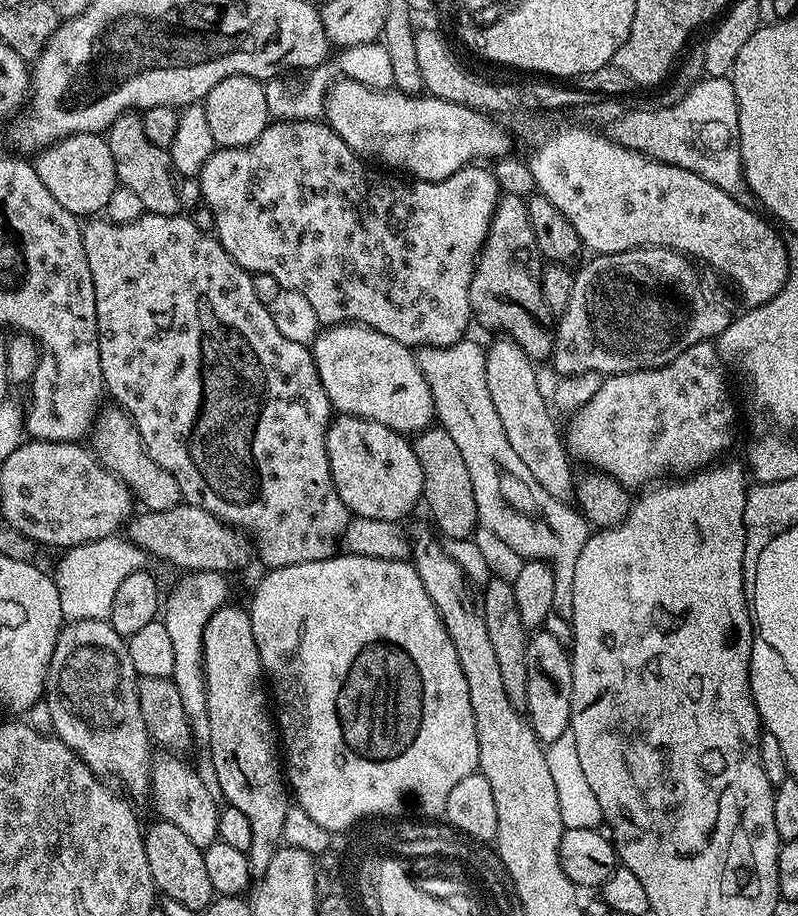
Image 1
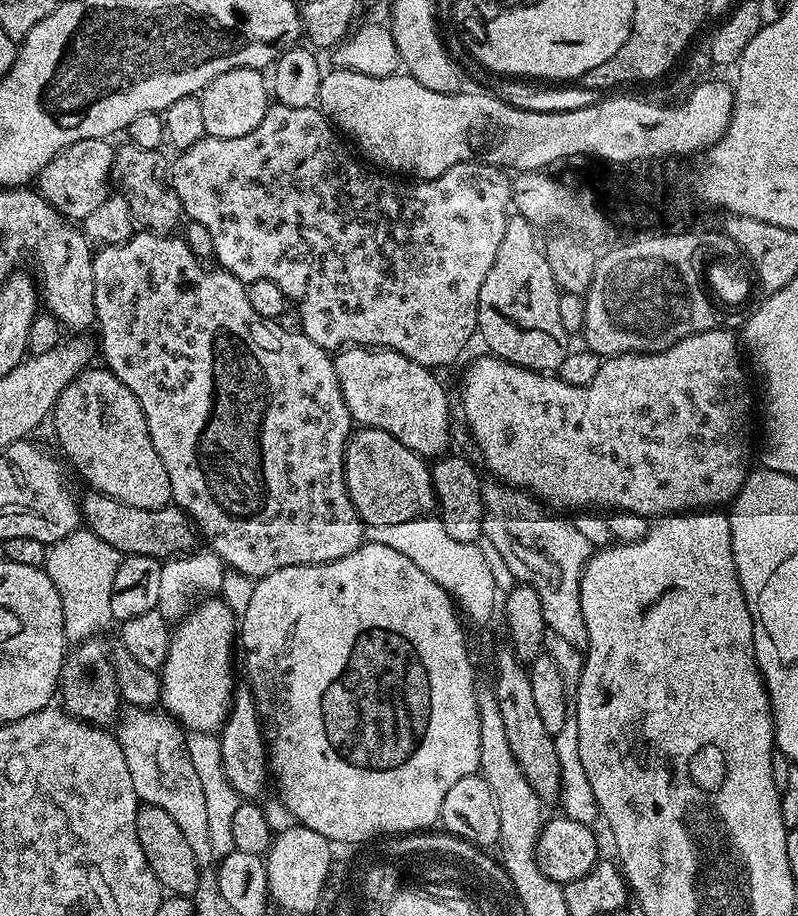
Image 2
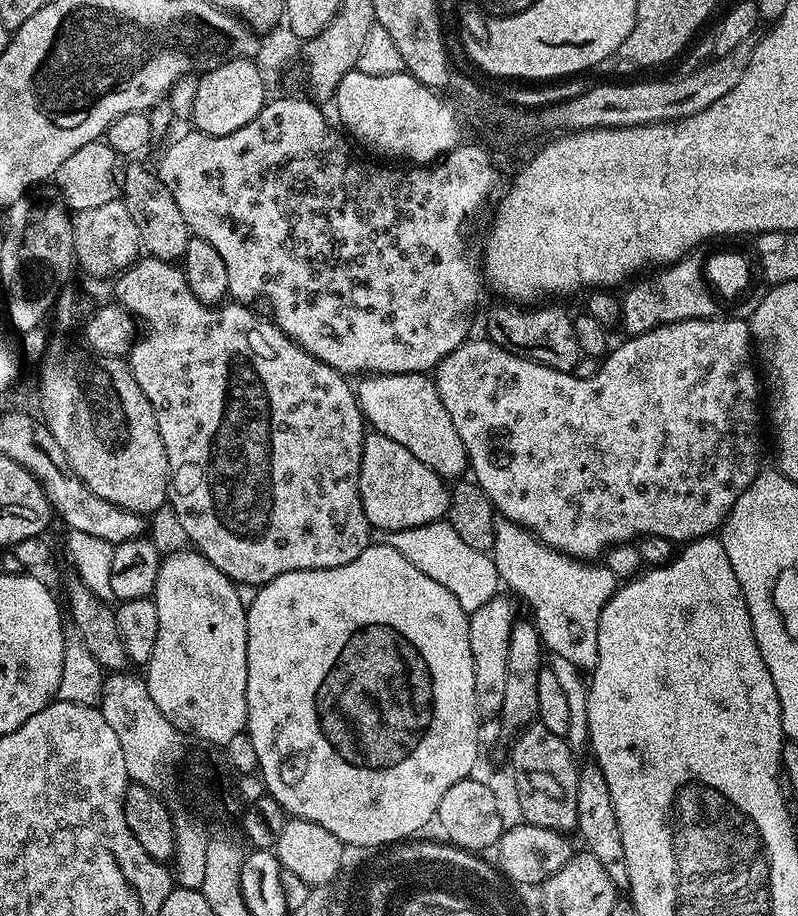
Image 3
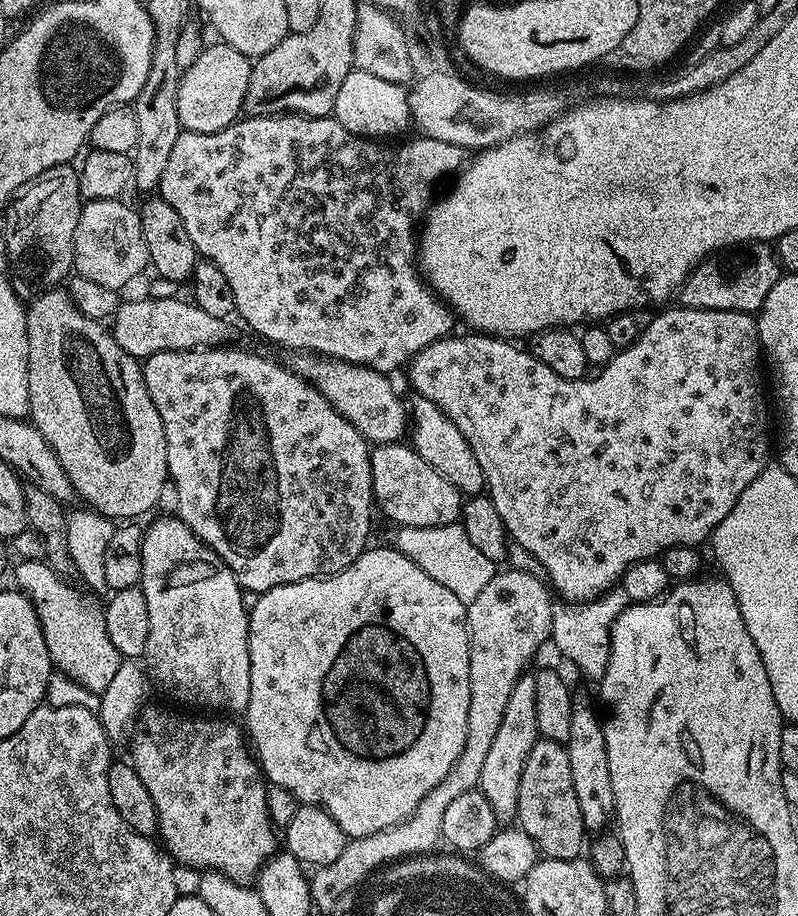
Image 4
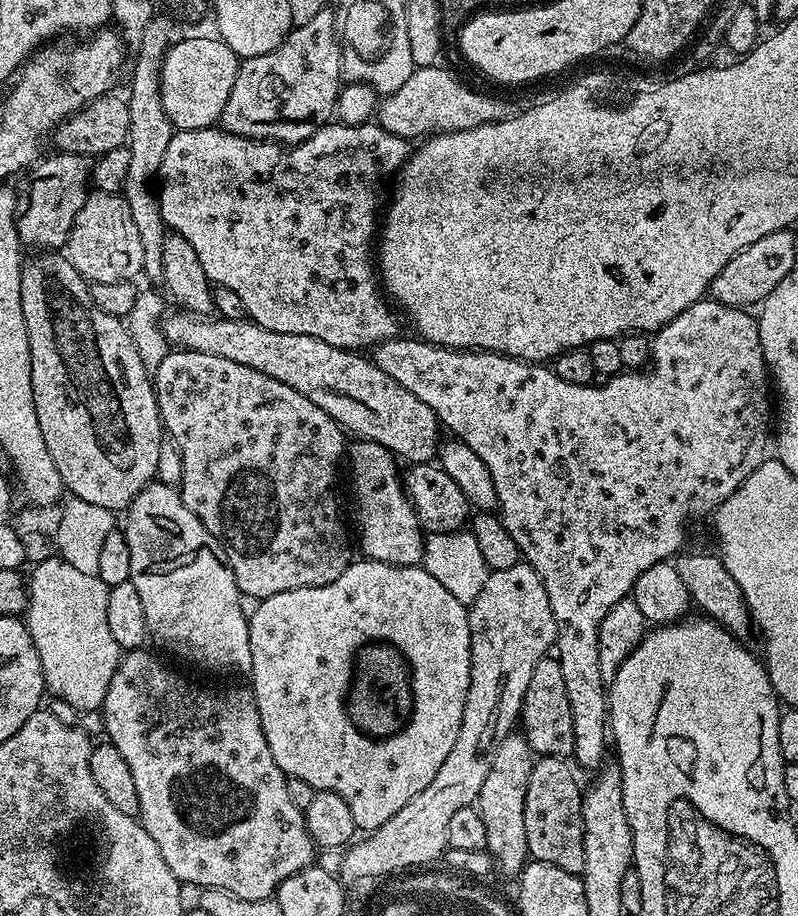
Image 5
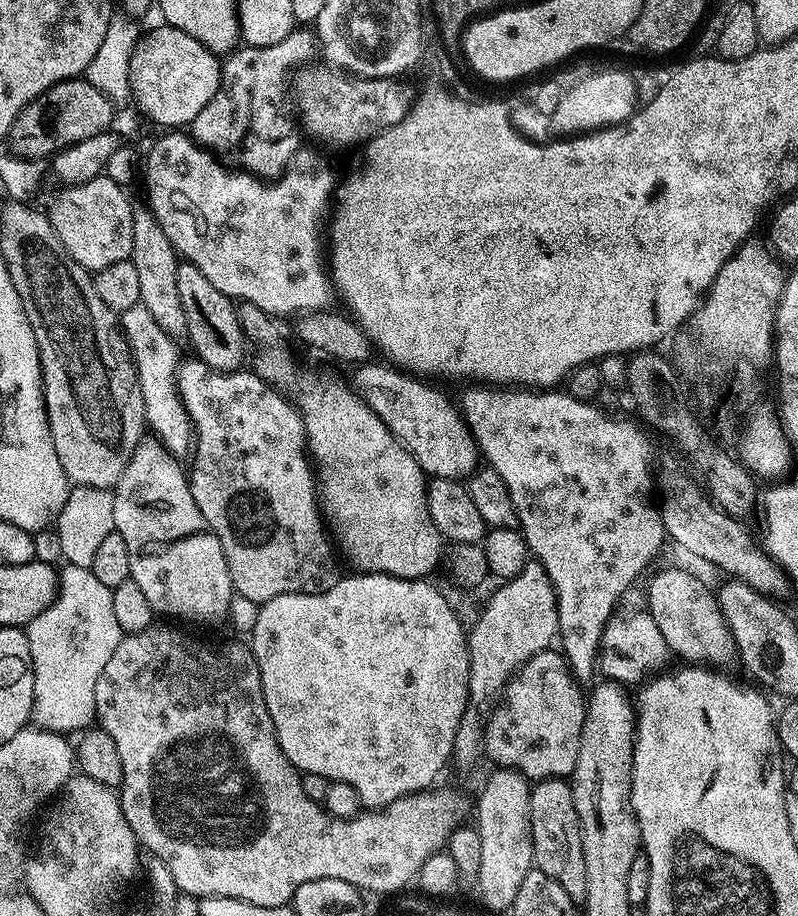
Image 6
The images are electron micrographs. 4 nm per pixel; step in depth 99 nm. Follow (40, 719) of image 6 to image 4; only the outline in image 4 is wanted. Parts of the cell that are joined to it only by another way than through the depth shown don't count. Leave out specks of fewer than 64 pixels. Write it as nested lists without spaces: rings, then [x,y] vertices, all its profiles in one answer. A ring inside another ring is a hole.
[[[20,560],[15,587],[32,601],[53,665],[86,690],[101,694],[113,681],[122,661],[106,634],[103,607],[87,600],[72,582],[56,573],[44,560]]]

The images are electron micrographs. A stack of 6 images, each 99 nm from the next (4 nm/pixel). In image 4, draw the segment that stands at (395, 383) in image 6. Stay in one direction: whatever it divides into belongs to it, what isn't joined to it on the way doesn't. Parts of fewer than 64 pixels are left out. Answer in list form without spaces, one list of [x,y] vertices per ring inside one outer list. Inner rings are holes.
[[[176,296],[143,298],[121,303],[110,321],[114,339],[131,356],[147,358],[156,352],[190,352],[202,348],[218,348],[229,343],[232,328],[222,316],[206,314],[199,306]],[[302,352],[293,357],[293,360],[290,360],[292,371],[297,372],[304,380],[309,380],[327,398],[330,406],[334,406],[338,414],[342,414],[363,434],[365,440],[378,445],[394,444],[405,439],[410,428],[410,412],[406,404],[400,401],[399,394],[392,389],[392,384],[388,381],[391,379],[385,373],[376,372],[364,364],[347,364],[341,360],[330,360],[327,356],[317,356],[310,352]]]

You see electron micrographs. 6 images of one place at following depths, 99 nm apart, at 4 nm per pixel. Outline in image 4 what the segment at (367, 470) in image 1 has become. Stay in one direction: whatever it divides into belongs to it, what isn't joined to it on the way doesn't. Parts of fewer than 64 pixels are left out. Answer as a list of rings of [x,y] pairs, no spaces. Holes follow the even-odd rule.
[[[397,442],[394,444],[378,444],[371,449],[372,454],[372,498],[377,509],[384,511],[384,516],[388,520],[393,520],[396,524],[401,524],[405,529],[410,526],[446,526],[455,524],[460,519],[462,507],[462,497],[460,491],[434,466],[429,466],[420,455],[407,443]]]

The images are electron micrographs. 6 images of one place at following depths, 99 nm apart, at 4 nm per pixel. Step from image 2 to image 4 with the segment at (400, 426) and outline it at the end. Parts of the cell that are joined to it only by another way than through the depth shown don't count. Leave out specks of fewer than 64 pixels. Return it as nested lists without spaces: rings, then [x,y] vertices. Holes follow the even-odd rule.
[[[416,396],[413,401],[410,404],[410,447],[429,466],[434,466],[434,470],[438,470],[438,474],[442,474],[450,486],[457,488],[461,497],[481,495],[486,488],[482,466],[478,466],[478,458],[474,458],[474,450],[470,450],[470,442],[462,438],[462,430],[458,430],[458,426],[454,426],[454,422],[450,422],[446,414],[434,406],[434,402],[421,396]]]

